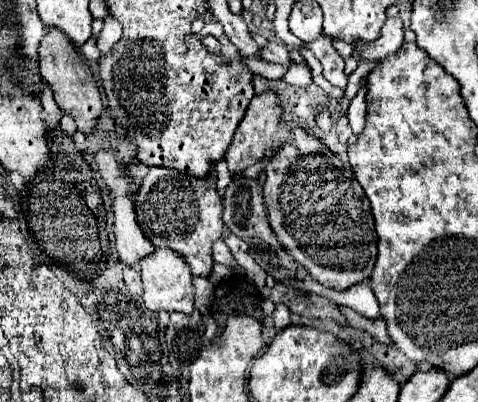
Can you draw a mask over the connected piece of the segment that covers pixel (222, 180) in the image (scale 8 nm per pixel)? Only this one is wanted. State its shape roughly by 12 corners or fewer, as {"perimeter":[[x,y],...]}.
{"perimeter":[[226,160],[218,162],[216,170],[216,188],[220,198],[232,182],[228,174]]}

